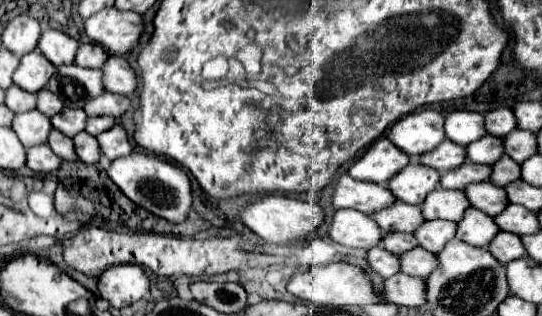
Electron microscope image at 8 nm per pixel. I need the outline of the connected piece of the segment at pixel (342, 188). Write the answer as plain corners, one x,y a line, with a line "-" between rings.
348,173
336,179
332,207
334,209
356,209
366,215
384,209
394,203
394,195
384,185
374,185
370,181
354,181

